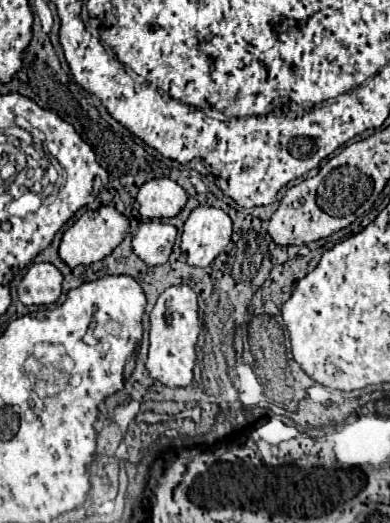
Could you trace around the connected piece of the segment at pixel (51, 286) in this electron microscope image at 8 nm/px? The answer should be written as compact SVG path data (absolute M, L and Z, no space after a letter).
M33 263L17 285L17 295L23 305L51 305L61 295L63 275L51 263Z

